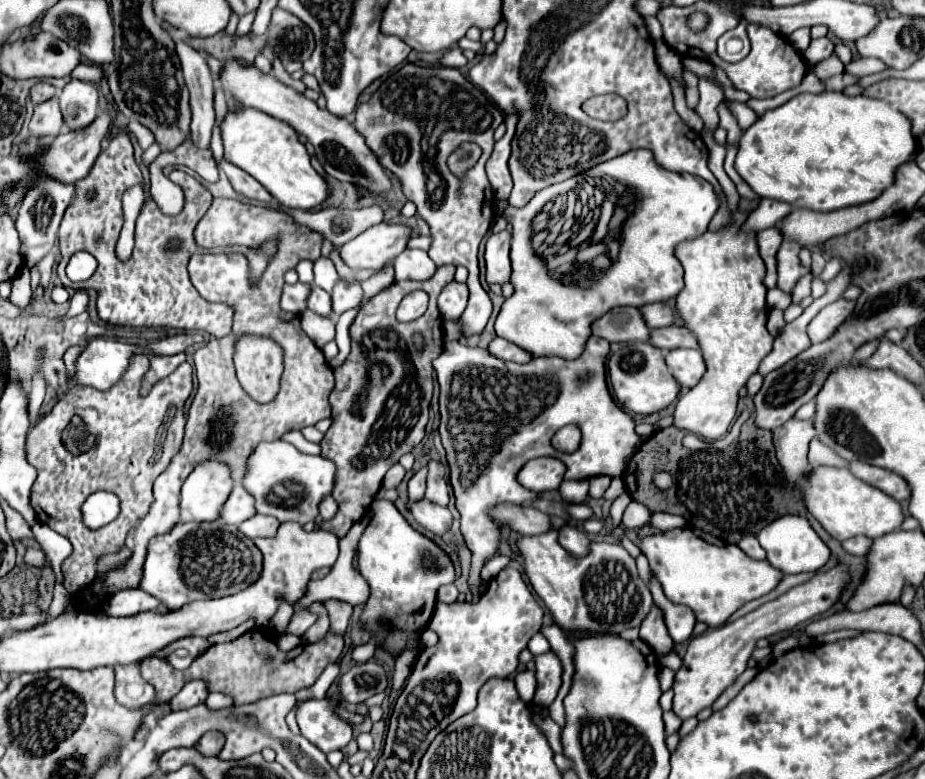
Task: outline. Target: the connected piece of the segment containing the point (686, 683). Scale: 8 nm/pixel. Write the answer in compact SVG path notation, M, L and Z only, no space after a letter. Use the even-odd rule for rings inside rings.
M834 565L828 571L816 573L806 583L792 587L778 599L768 601L762 607L750 611L748 615L744 615L732 623L726 623L718 629L708 629L706 633L694 637L682 659L684 663L674 677L674 685L672 685L674 713L680 719L688 719L688 717L698 715L698 711L710 707L716 701L716 697L728 685L732 685L734 679L746 669L746 663L760 637L770 637L770 635L788 631L788 629L796 627L798 623L804 623L804 621L812 619L814 615L828 611L840 599L842 591L848 583L850 583L850 567Z

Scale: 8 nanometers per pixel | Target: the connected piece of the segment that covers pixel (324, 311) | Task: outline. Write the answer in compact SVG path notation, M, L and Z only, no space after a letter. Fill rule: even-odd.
M312 285L312 289L310 289L310 295L308 295L308 299L306 299L306 305L308 305L308 309L316 311L318 315L324 315L324 317L328 317L328 315L330 315L330 303L332 303L332 299L330 299L330 293L326 293L324 289L320 289L320 287Z

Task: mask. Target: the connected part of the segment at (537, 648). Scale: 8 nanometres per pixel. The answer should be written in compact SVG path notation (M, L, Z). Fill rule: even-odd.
M536 633L530 643L528 643L528 649L534 653L534 655L540 655L540 653L546 653L550 651L550 643L546 641L546 637L542 633Z

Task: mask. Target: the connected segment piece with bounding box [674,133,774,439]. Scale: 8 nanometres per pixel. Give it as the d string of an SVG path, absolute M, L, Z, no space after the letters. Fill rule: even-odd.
M704 133L702 139L710 151L708 169L718 179L730 207L730 223L718 231L704 231L696 239L678 243L674 251L684 267L684 289L676 295L676 309L684 327L696 337L706 363L706 373L698 385L678 399L674 425L704 439L720 439L736 417L740 387L746 385L748 377L758 371L760 361L772 351L774 337L766 329L770 313L764 285L766 267L758 255L756 233L742 231L748 213L738 209L740 195L724 171L726 149L716 145L712 133Z

